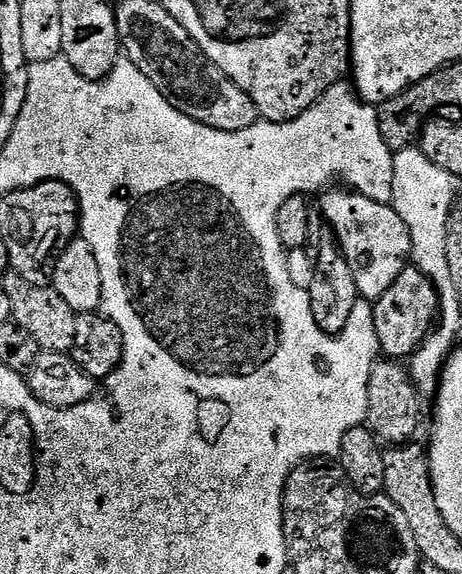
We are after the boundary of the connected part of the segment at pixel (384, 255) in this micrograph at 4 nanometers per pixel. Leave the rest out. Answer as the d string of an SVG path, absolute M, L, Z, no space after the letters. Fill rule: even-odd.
M339 187L328 188L319 197L324 196L319 201L319 209L323 212L324 219L331 224L331 228L329 228L330 232L333 234L338 248L345 254L346 261L351 266L351 272L354 274L358 292L364 298L378 299L389 288L392 281L399 280L401 274L404 272L403 264L408 264L409 254L411 252L409 231L393 208L387 205L379 205L359 192L345 191L349 193L342 193L337 188Z

